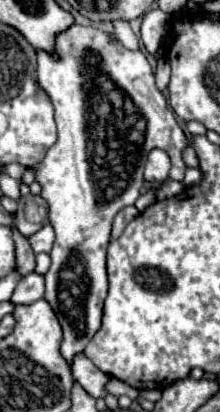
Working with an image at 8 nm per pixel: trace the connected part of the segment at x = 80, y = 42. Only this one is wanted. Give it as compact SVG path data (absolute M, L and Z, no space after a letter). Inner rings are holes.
M74 23L70 25L66 31L58 33L56 37L56 45L54 45L54 51L52 53L46 53L44 49L38 49L36 51L36 73L38 73L38 85L44 89L44 93L48 95L50 103L54 105L54 119L56 119L56 125L58 125L58 141L54 147L48 149L46 157L34 167L36 169L36 181L42 185L42 197L48 201L48 211L50 211L50 225L54 227L56 231L56 241L54 241L54 247L50 251L50 257L52 257L52 265L46 273L46 301L50 303L50 307L54 309L58 321L60 321L60 327L62 327L62 333L64 333L64 339L62 339L62 347L60 347L60 353L62 357L66 359L68 365L72 365L74 357L78 353L84 353L88 341L94 337L94 333L98 333L98 329L102 327L102 305L106 301L106 293L108 293L108 275L106 275L106 249L108 249L108 241L110 241L110 229L112 229L112 219L114 215L126 207L126 205L132 205L138 195L140 195L140 187L142 187L142 169L144 169L144 161L146 161L146 155L158 147L158 149L164 149L168 155L170 155L171 169L169 173L170 179L176 179L176 181L182 181L184 179L184 171L186 171L186 165L182 161L182 149L188 145L188 139L184 135L184 131L180 129L180 125L176 123L176 117L174 117L174 111L168 107L166 103L166 97L156 89L156 83L154 83L154 75L152 75L152 69L150 69L150 63L146 59L146 55L142 51L128 51L118 39L110 37L110 33L104 33L96 27L84 27L80 23Z

